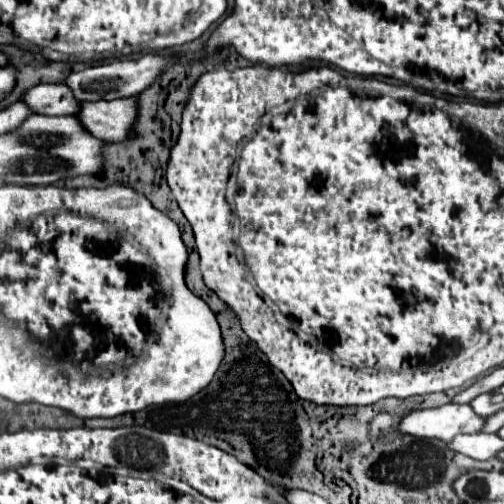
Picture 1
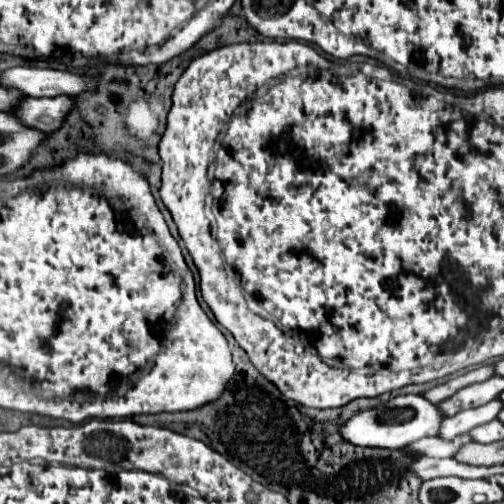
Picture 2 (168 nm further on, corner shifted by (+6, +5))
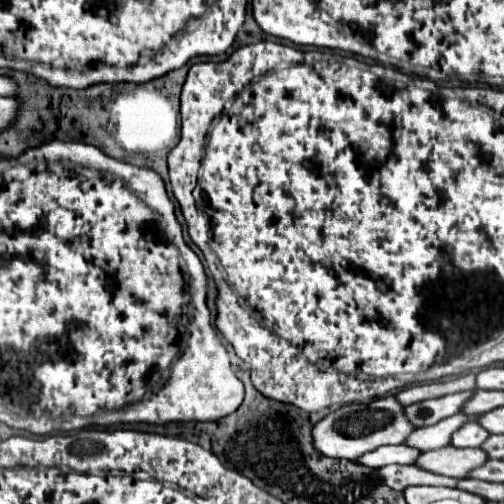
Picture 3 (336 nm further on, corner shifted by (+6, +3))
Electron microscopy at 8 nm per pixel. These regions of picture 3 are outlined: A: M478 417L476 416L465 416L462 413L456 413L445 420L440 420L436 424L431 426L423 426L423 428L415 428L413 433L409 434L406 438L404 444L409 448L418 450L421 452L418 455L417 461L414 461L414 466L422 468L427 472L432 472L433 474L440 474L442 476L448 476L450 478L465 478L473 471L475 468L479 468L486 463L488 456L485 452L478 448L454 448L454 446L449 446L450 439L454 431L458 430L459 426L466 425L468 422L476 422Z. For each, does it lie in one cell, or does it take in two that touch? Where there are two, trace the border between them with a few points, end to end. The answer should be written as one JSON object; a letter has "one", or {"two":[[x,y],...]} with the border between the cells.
{"A":{"two":[[448,446],[429,449],[421,453]]}}

